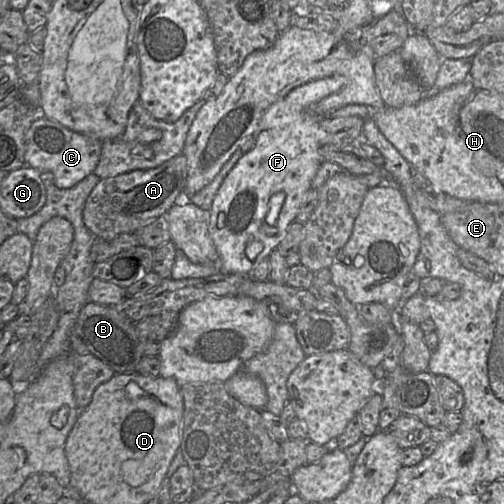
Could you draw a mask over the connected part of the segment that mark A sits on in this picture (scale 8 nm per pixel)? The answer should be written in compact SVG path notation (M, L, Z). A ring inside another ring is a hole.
M181 153L156 168L133 170L101 179L85 202L84 224L97 238L104 240L111 240L121 233L134 233L167 214L177 196L185 191L187 176L187 159Z

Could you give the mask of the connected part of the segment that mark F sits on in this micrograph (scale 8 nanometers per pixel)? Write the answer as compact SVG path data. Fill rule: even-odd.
M339 74L310 81L294 88L265 111L260 120L261 130L255 134L254 147L226 175L209 210L209 234L219 255L220 272L248 275L283 240L321 162L325 161L319 154L320 146L327 144L320 121L329 116L319 116L314 112L314 105L340 91L346 84L347 79ZM280 191L285 193L285 199L275 224L277 233L269 235L262 231L262 226L271 196ZM252 240L260 240L263 249L254 259L249 259L245 247Z

